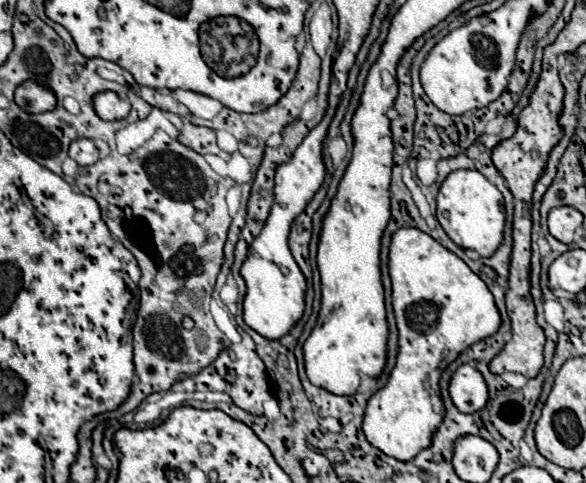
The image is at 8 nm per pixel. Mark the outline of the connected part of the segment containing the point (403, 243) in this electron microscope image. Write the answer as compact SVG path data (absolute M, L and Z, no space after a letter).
M416 227L398 229L392 235L388 257L388 269L392 279L392 307L398 327L398 355L396 365L388 377L388 383L368 399L362 429L372 447L380 449L382 453L394 459L408 461L420 449L426 449L430 445L432 433L436 433L444 417L444 405L440 405L438 411L438 405L434 405L432 401L432 395L440 395L440 373L466 347L496 333L500 327L500 313L494 305L494 297L488 291L486 283L476 273L472 273L460 257L442 247L424 231Z

